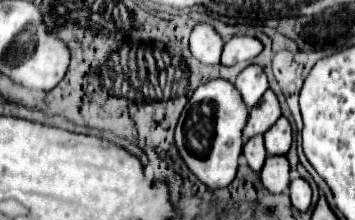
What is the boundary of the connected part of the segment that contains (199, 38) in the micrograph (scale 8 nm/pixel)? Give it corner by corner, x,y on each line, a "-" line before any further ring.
197,24
191,32
189,48
201,64
219,64
223,40
209,24

